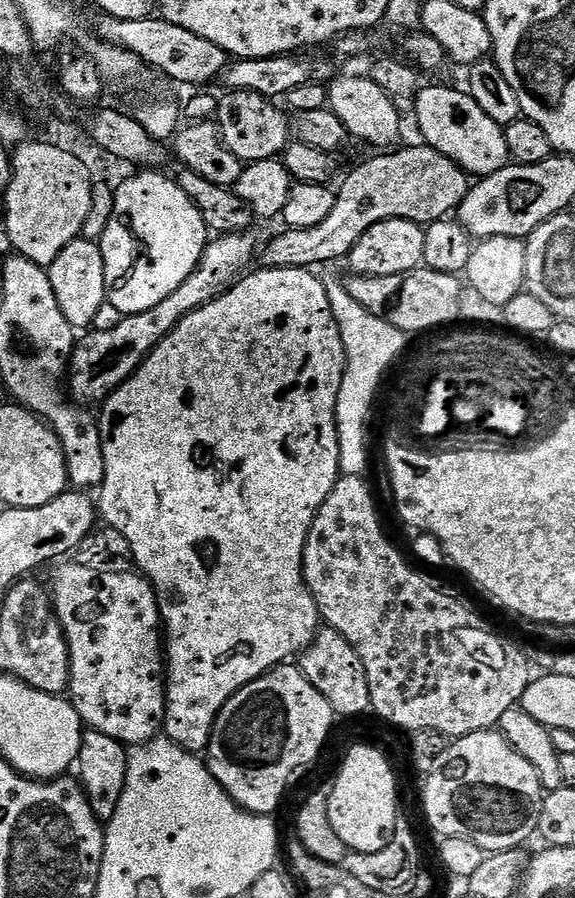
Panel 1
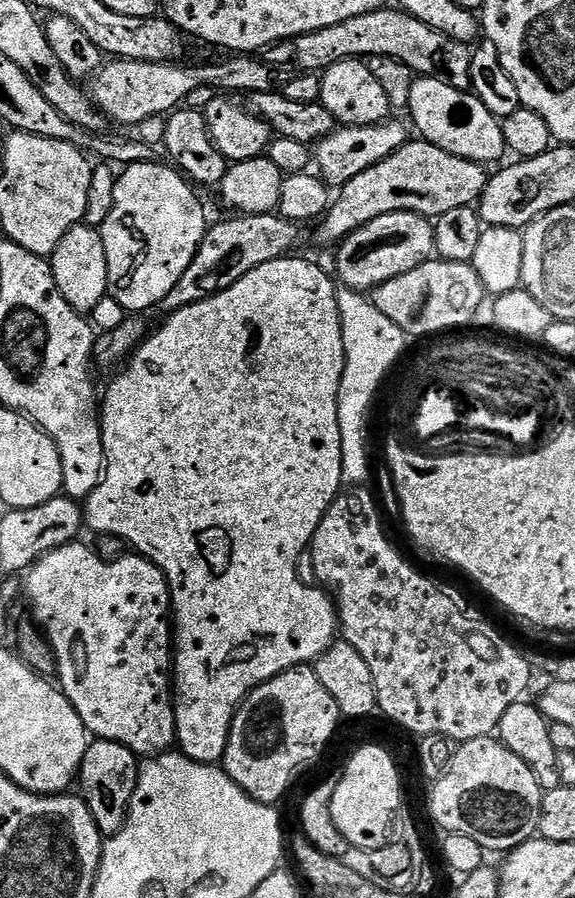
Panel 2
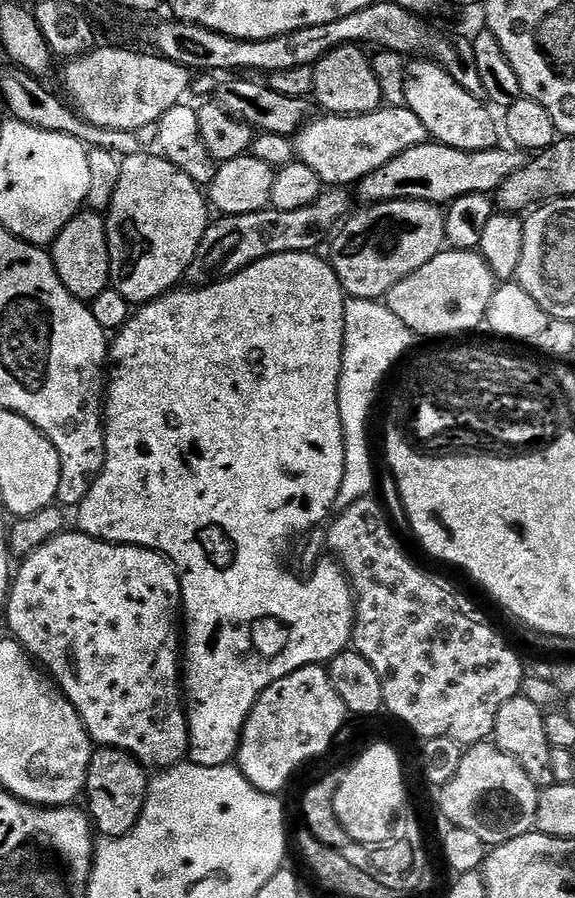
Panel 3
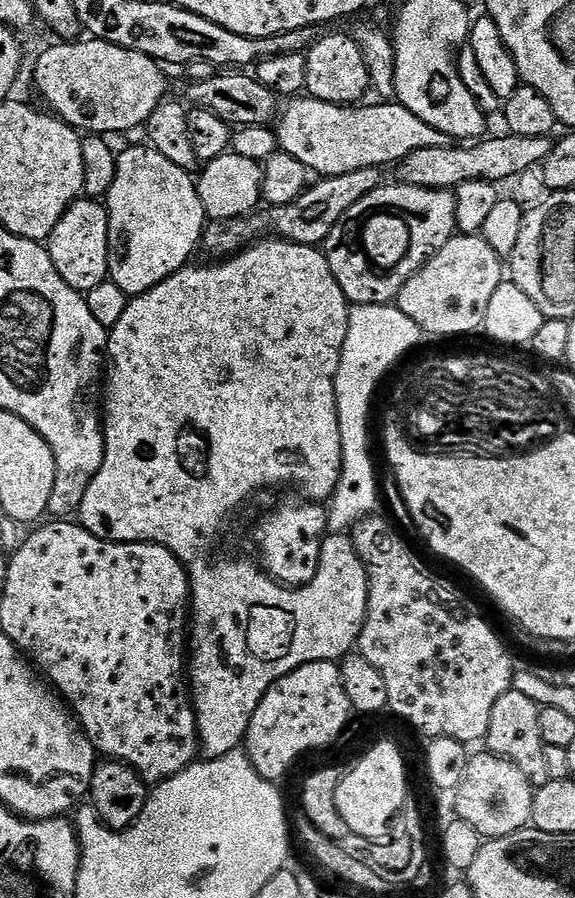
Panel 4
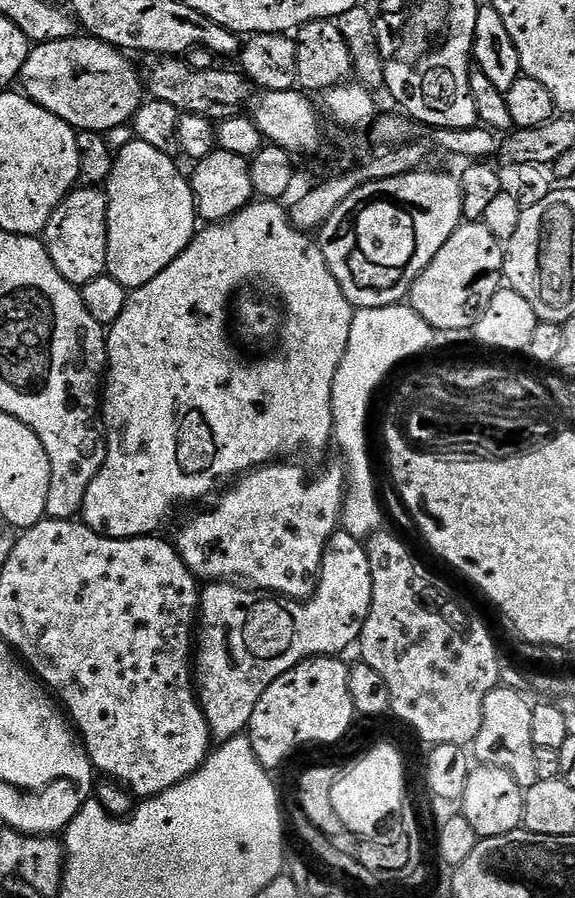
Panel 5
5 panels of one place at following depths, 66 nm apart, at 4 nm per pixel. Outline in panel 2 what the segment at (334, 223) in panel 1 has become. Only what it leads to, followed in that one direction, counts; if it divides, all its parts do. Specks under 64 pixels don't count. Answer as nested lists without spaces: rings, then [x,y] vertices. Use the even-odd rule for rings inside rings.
[[[416,138],[404,144],[382,162],[370,166],[370,170],[362,170],[362,174],[358,174],[358,178],[343,184],[339,189],[340,197],[337,200],[335,197],[334,203],[329,207],[323,219],[319,221],[320,229],[317,230],[316,236],[322,243],[336,246],[354,230],[358,230],[366,222],[370,222],[382,214],[417,212],[419,216],[437,218],[458,207],[470,208],[479,201],[480,195],[486,190],[489,179],[489,169],[481,161],[458,158],[458,154],[446,154],[446,150],[429,144],[423,138]]]

